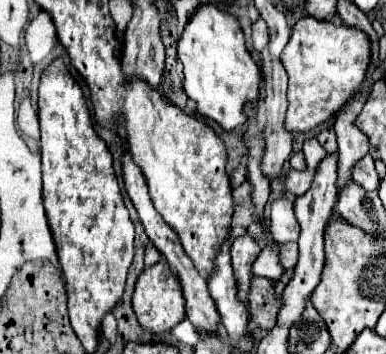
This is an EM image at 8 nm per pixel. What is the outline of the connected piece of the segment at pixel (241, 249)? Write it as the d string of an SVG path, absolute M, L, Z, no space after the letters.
M249 233L235 237L231 243L231 261L233 261L233 271L239 283L239 297L245 303L247 303L249 281L251 281L251 265L259 253L261 253L261 245Z

